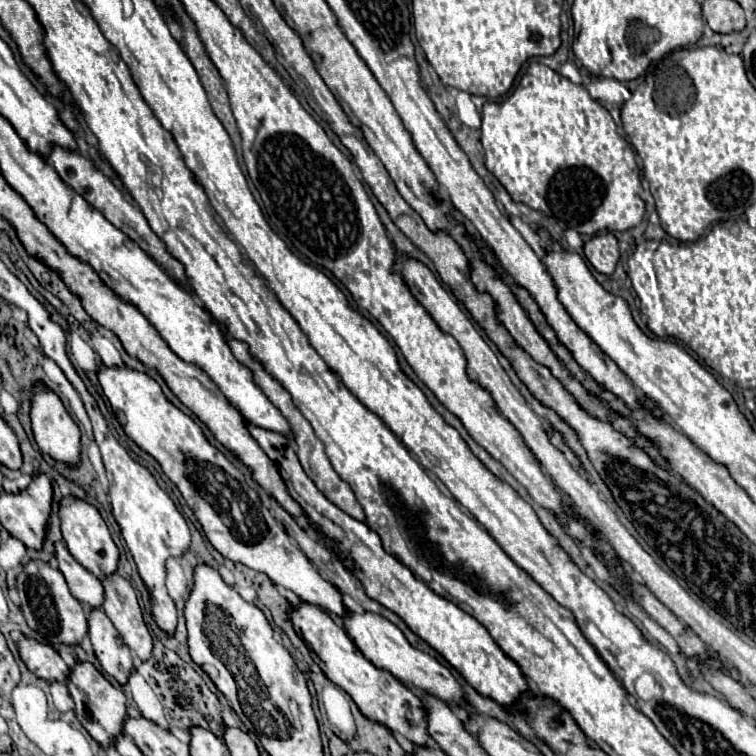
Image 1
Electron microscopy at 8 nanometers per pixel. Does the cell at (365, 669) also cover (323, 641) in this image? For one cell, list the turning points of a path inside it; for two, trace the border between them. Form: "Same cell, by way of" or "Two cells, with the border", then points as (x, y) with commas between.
Same cell, by way of (331, 645)

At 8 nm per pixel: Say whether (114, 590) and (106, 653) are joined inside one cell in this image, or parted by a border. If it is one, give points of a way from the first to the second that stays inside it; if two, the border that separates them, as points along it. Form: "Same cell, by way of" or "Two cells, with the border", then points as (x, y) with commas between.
Two cells, with the border (102, 607), (109, 620), (113, 623), (113, 626), (118, 630), (118, 635), (125, 641), (125, 644), (127, 644), (134, 656)

